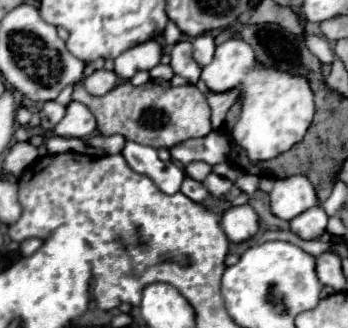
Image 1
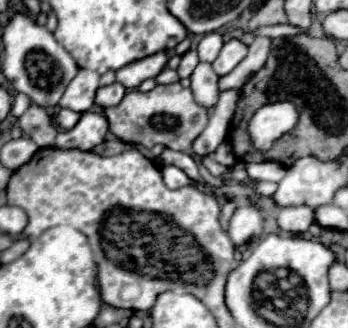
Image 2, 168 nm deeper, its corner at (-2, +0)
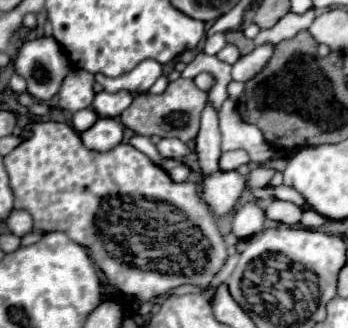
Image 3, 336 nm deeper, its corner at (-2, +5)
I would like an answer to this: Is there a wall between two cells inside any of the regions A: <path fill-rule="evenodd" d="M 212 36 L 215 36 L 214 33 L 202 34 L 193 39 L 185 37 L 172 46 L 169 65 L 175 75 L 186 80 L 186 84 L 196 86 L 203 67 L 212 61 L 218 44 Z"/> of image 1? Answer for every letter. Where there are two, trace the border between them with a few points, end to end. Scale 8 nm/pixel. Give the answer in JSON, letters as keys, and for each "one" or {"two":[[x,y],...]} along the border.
{"A":{"two":[[191,39],[191,56],[202,68]]}}

